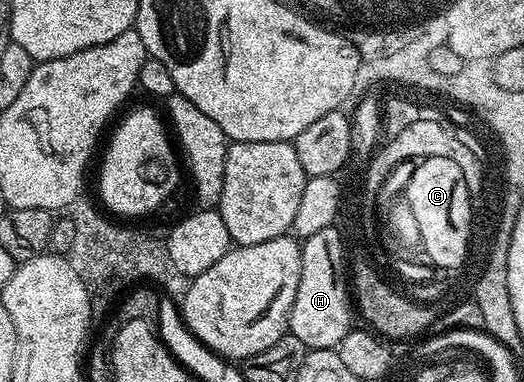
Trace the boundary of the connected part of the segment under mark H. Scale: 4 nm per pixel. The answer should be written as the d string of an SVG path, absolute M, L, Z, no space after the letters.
M317 231L317 235L306 238L301 248L301 279L297 283L297 295L293 299L291 314L287 320L289 331L301 343L305 343L308 349L333 349L345 339L345 335L351 332L351 309L353 313L353 297L349 292L349 269L343 266L343 245L345 238L334 232Z

